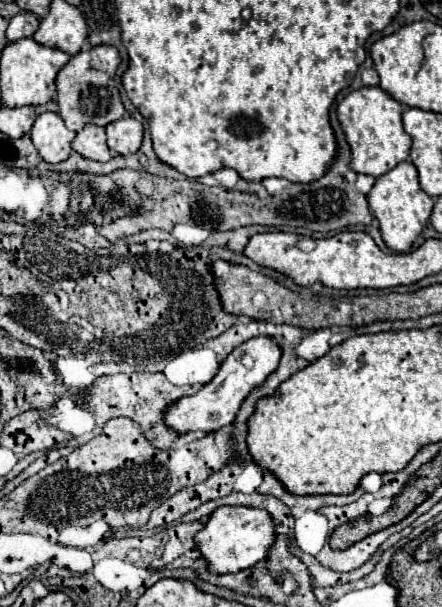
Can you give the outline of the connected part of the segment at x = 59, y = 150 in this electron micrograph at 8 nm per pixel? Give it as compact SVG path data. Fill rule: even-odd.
M43 113L31 129L31 139L43 161L59 163L71 155L71 141L75 139L75 133L65 127L59 113Z

